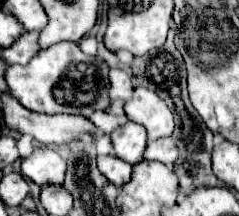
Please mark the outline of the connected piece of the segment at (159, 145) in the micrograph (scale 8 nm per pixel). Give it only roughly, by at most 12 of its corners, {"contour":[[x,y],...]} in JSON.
{"contour":[[172,137],[148,141],[144,159],[172,165],[178,159]]}

